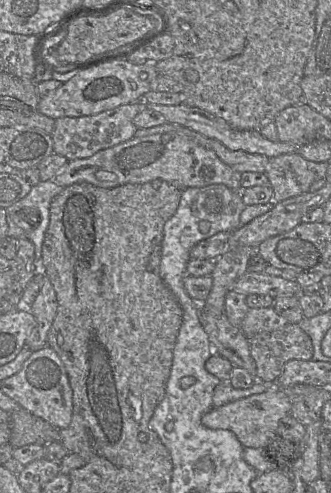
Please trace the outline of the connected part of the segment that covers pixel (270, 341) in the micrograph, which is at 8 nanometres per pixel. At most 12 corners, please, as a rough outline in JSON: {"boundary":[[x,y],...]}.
{"boundary":[[299,324],[250,341],[256,377],[273,383],[290,360],[312,360]]}

